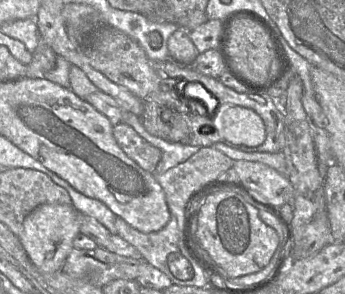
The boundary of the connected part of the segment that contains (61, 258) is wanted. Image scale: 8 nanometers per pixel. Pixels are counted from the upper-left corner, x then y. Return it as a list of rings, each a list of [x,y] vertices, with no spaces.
[[[42,204],[24,219],[18,238],[28,258],[41,274],[51,274],[62,268],[74,248],[75,237],[81,233],[80,214],[72,204]]]

